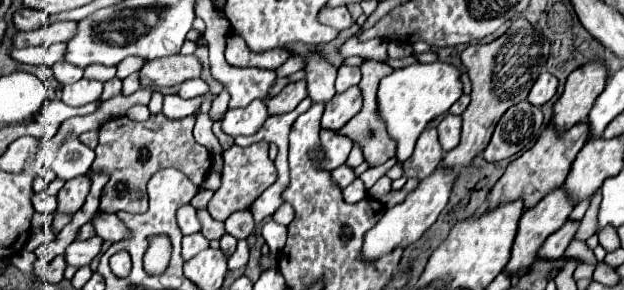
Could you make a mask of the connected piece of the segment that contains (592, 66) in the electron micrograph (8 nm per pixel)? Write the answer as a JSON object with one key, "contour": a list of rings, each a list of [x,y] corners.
{"contour":[[[587,63],[575,69],[567,77],[563,95],[553,105],[553,129],[557,133],[563,133],[571,125],[583,121],[589,115],[595,99],[605,89],[605,81],[607,69],[603,63]]]}

